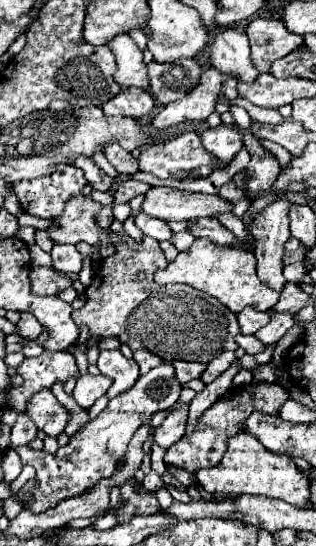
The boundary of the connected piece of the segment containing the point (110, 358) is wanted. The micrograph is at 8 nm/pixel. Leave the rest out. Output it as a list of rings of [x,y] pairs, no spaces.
[[[103,350],[97,360],[97,368],[103,376],[111,378],[113,384],[107,390],[107,398],[115,398],[117,394],[123,394],[135,386],[139,378],[139,366],[135,360],[125,358],[119,350]]]

